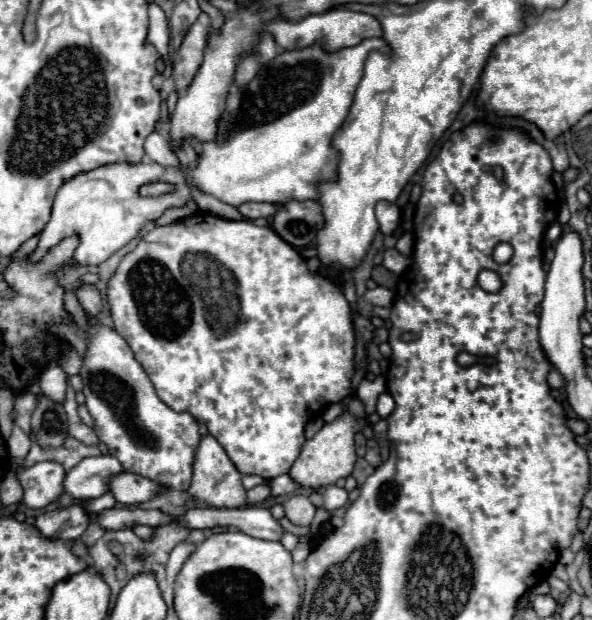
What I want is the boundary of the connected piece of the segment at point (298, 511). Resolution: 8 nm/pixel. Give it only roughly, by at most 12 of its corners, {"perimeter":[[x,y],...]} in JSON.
{"perimeter":[[306,494],[292,496],[286,518],[298,526],[310,526],[316,506]]}

